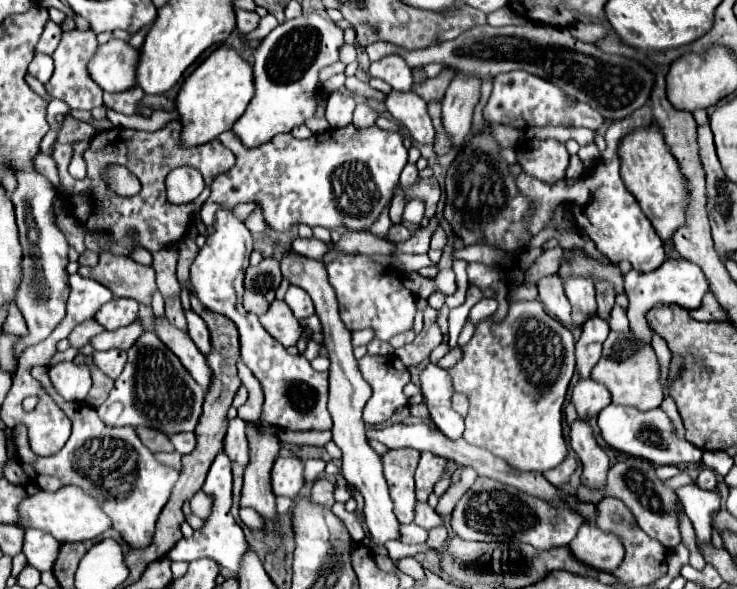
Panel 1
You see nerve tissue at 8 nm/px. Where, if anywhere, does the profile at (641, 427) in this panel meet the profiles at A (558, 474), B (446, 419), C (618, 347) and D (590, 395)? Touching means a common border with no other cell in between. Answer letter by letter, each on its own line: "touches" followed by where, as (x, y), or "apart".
A: apart
B: apart
C: touches (635, 407)
D: touches (603, 408)

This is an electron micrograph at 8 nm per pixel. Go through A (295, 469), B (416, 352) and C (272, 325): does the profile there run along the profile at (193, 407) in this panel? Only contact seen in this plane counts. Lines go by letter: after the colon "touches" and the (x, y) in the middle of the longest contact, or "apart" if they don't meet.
A: apart
B: apart
C: apart

